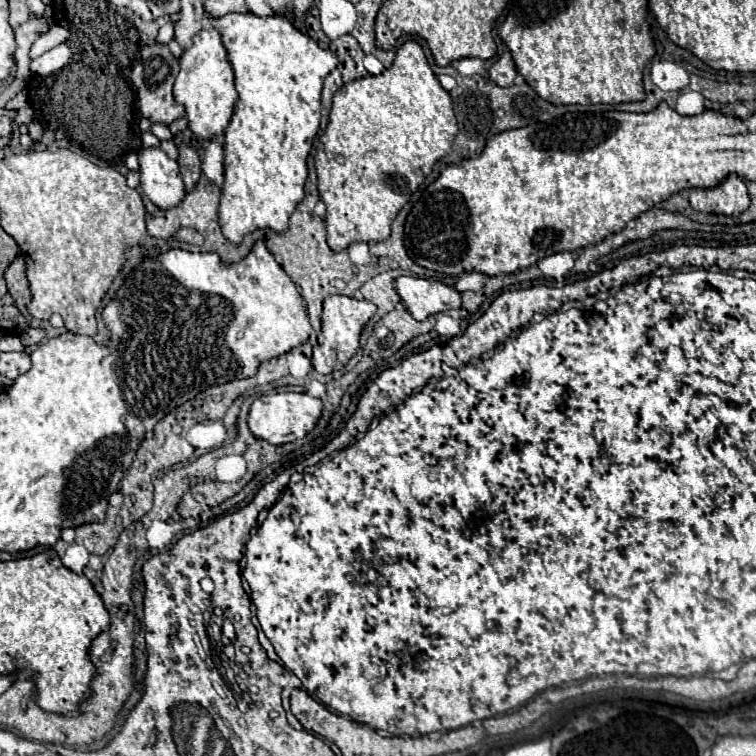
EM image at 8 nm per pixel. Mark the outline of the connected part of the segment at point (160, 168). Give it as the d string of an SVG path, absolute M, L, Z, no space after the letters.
M161 148L141 150L141 190L161 210L177 206L185 198L179 166Z

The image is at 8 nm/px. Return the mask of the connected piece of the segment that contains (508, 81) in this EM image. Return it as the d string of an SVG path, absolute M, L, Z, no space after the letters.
M505 50L501 54L501 58L489 68L489 78L493 78L493 82L497 86L513 86L513 80L517 76L517 70L515 70L515 64L513 64L513 58L511 54Z

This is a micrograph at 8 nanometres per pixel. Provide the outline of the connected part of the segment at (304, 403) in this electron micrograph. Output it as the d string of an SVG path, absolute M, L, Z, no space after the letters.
M285 392L285 394L271 394L257 398L251 404L247 422L257 438L267 440L269 444L287 444L309 434L315 428L317 420L321 418L321 412L323 412L323 402L319 398L313 398L309 394Z

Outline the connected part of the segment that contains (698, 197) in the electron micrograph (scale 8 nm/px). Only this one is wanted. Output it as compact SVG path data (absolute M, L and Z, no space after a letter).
M731 174L723 184L715 188L689 190L689 204L699 212L737 216L749 208L749 194L745 182Z

